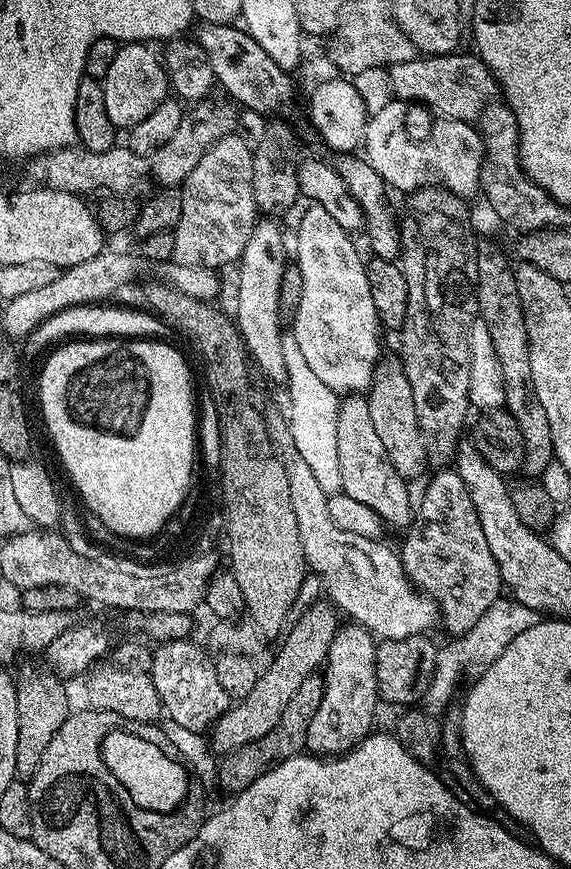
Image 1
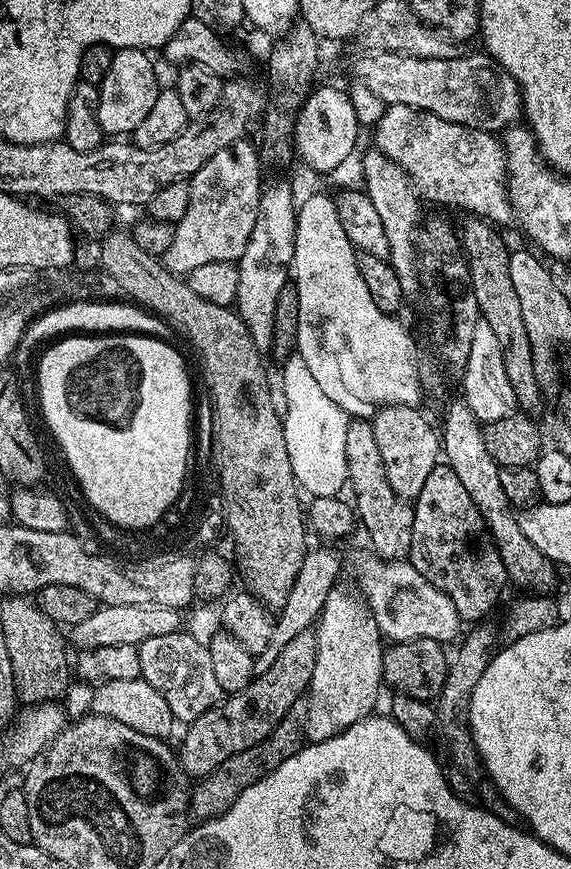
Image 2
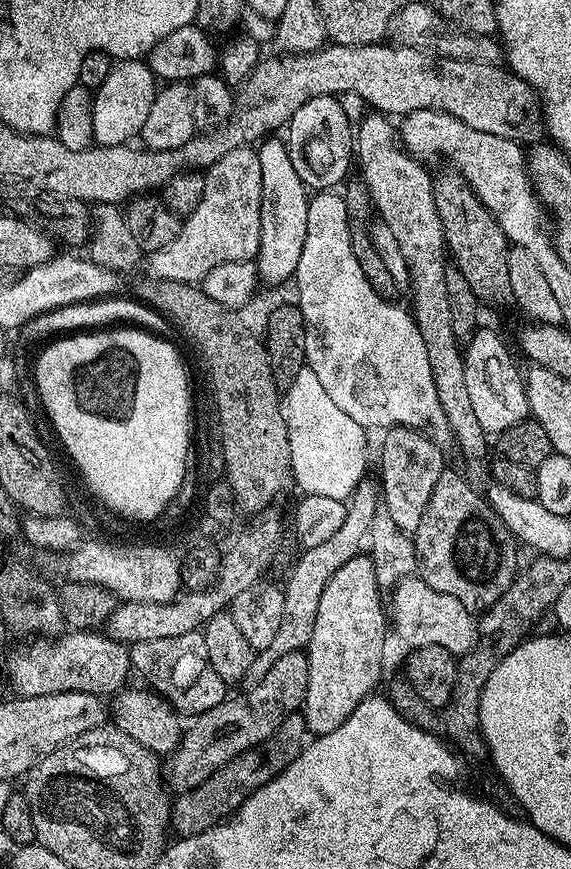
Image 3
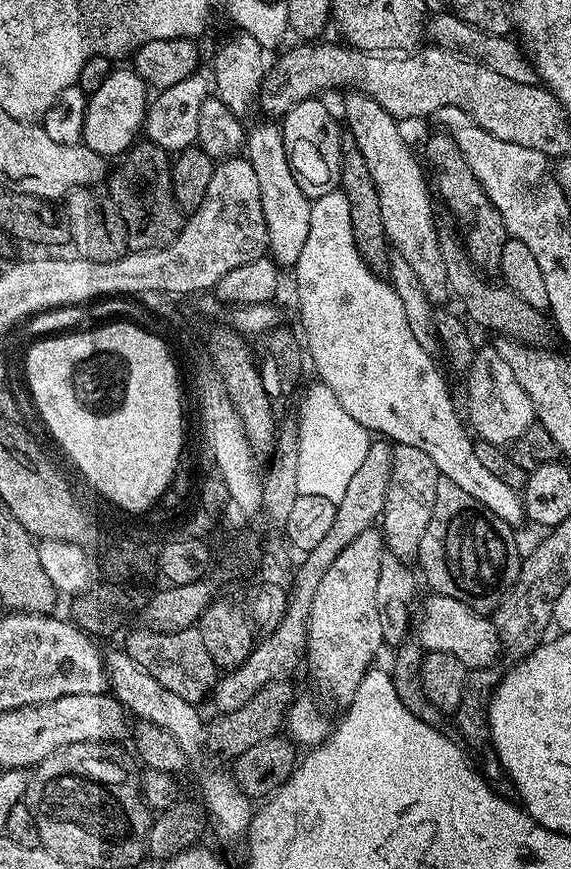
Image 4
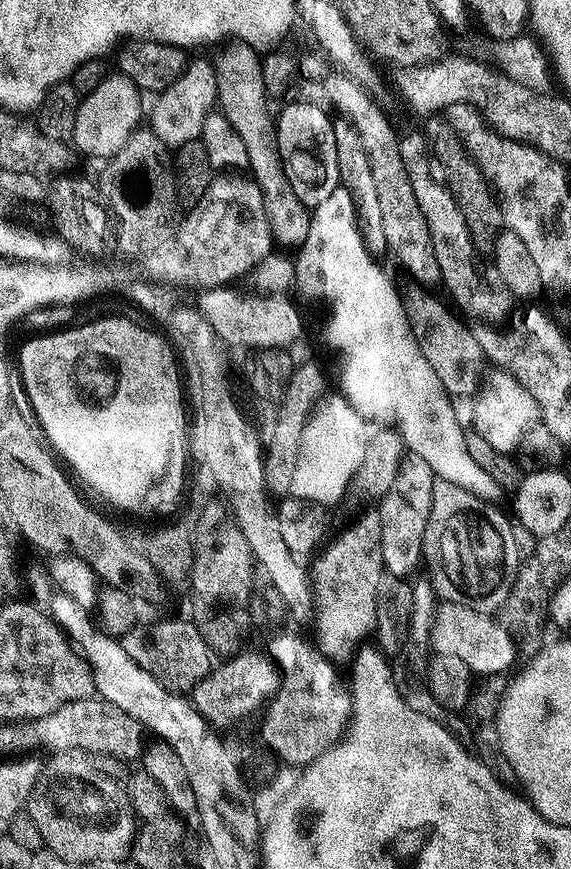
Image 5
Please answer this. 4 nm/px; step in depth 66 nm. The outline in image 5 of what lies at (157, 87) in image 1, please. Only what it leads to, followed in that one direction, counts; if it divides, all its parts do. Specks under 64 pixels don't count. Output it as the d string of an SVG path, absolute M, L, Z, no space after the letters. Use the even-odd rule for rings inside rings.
M123 74L115 75L105 75L98 87L93 92L87 93L80 101L78 118L71 139L77 153L85 152L88 156L111 158L114 154L118 154L118 150L122 150L122 146L126 146L132 133L141 127L141 89L137 88L130 77Z

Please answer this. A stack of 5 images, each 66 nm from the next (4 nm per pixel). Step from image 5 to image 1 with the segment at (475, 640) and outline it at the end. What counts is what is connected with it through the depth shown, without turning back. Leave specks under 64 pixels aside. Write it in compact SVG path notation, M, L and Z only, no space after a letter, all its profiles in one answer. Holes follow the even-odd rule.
M270 411L266 418L272 446L282 457L284 468L288 471L290 506L294 506L304 559L326 589L327 599L343 615L345 612L349 621L367 628L373 637L380 640L406 639L411 635L431 633L431 628L438 624L438 609L430 597L412 587L399 551L395 547L387 548L383 539L362 538L358 534L350 534L350 530L334 526L328 509L329 493L318 486L314 474L310 474L310 466L306 466L296 453L287 419Z

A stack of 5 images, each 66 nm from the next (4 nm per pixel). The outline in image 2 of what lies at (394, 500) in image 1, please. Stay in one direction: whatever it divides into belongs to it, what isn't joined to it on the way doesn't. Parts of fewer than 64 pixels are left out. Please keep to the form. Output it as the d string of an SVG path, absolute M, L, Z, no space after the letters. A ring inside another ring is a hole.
M364 418L351 421L346 430L346 462L348 463L348 484L350 492L356 495L354 511L359 523L364 524L368 536L372 539L372 548L377 557L385 562L404 562L408 560L408 551L412 545L412 509L413 507L398 498L386 482L386 466L382 454L378 451L378 442L374 442L374 430Z

